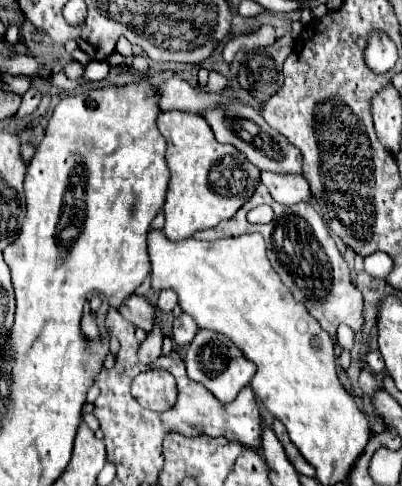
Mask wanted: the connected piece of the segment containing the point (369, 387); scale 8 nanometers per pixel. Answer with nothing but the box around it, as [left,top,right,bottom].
[359,368,383,400]

